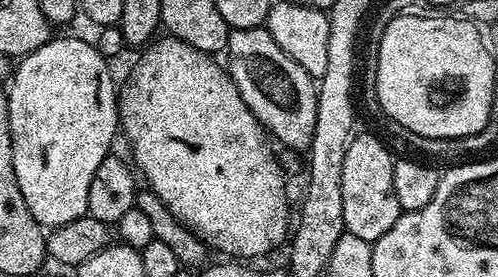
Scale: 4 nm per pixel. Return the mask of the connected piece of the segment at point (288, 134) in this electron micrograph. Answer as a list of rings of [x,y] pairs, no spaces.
[[[264,27],[230,30],[227,70],[247,109],[282,148],[304,152],[315,133],[317,83],[271,37]]]

